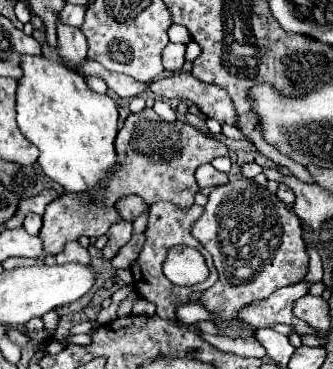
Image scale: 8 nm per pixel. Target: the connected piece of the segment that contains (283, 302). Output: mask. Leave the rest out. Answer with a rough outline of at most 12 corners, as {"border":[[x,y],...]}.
{"border":[[307,282],[275,290],[243,306],[237,316],[255,328],[293,326],[301,336],[317,336],[293,314]]}

